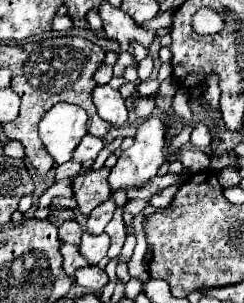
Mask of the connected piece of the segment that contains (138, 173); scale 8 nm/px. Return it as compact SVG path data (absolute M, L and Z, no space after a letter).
M147 118L137 124L135 144L129 150L123 150L117 164L111 168L111 194L117 190L141 188L153 176L157 176L159 166L165 162L161 152L165 144L165 132L167 124L159 118Z

